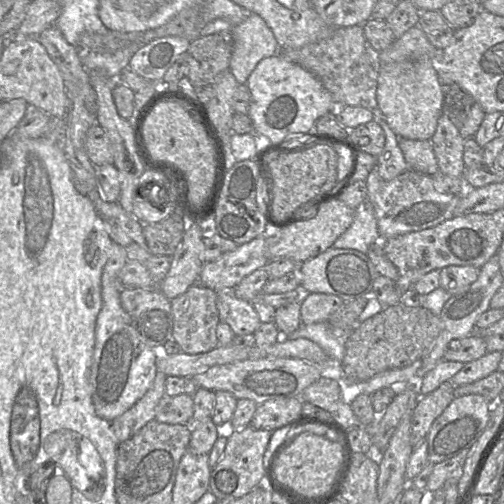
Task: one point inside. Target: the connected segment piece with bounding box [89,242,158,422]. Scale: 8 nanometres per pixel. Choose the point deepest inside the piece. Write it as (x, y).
(123, 368)

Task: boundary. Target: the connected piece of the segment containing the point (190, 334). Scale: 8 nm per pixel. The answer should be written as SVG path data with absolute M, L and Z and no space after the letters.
M199 283L171 301L172 339L177 342L182 353L190 355L206 353L219 346L216 328L220 320L216 302L217 292Z

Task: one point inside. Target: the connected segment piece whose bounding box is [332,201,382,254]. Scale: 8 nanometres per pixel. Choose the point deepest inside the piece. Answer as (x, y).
(363, 233)

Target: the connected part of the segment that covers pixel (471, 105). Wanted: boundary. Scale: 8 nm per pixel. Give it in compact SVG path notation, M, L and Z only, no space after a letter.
M456 84L444 87L442 114L449 117L463 139L473 138L486 115L475 99Z

